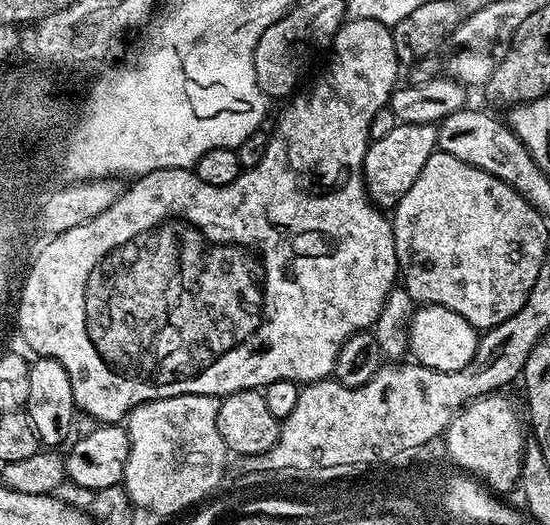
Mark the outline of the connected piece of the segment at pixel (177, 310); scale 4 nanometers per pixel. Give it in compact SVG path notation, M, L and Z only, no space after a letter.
M357 17L344 20L342 27L335 33L331 42L330 57L331 62L328 63L327 70L316 79L315 86L308 93L300 92L298 95L290 98L289 104L291 106L280 115L275 129L272 128L270 130L269 147L265 147L265 156L261 158L261 163L257 163L257 167L243 170L237 179L233 179L233 183L229 183L225 187L209 187L209 183L201 183L201 179L197 179L197 175L191 169L158 169L152 173L142 174L134 178L130 182L131 185L128 184L124 188L122 195L117 199L117 203L113 203L113 207L109 207L109 211L101 211L101 215L97 215L97 219L89 219L89 223L81 223L81 227L73 227L64 233L54 234L48 240L51 242L36 255L35 262L32 263L31 270L28 271L27 278L23 281L23 290L20 291L19 298L17 298L20 338L25 342L25 345L27 341L28 347L35 352L35 355L53 359L57 363L61 363L61 367L65 367L65 371L69 375L69 383L73 387L75 404L82 412L84 409L92 417L92 422L119 423L126 418L132 409L135 409L141 403L152 401L153 399L165 399L166 397L181 395L182 393L196 393L197 395L209 395L210 397L222 399L230 395L230 393L236 393L237 391L245 391L246 389L262 390L263 386L269 383L277 383L278 381L310 383L330 378L335 372L337 351L342 348L342 345L358 331L370 330L374 326L382 313L382 307L390 293L390 289L397 285L397 278L400 276L399 263L395 251L395 226L392 218L367 196L367 185L363 181L363 160L367 154L367 146L372 142L371 124L373 123L373 115L377 115L377 111L381 111L388 104L391 93L397 88L397 82L399 81L397 79L401 77L401 69L399 73L399 68L401 68L400 61L394 51L392 26L382 25L377 19L361 19Z

